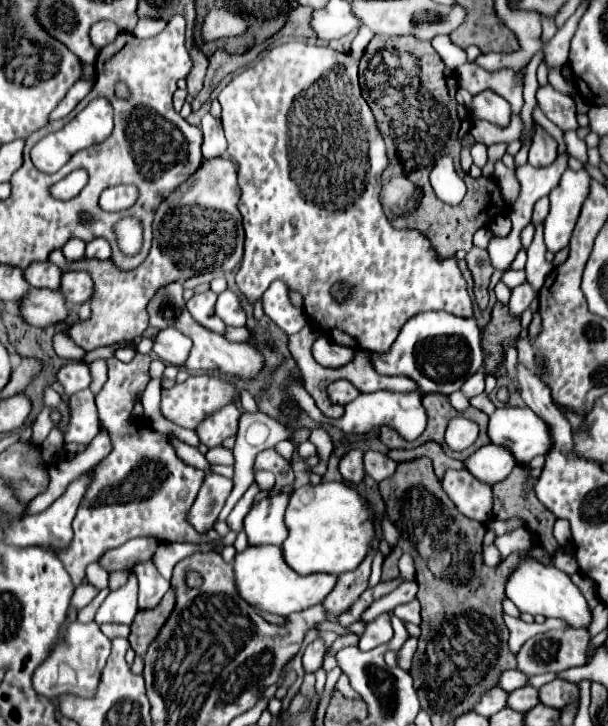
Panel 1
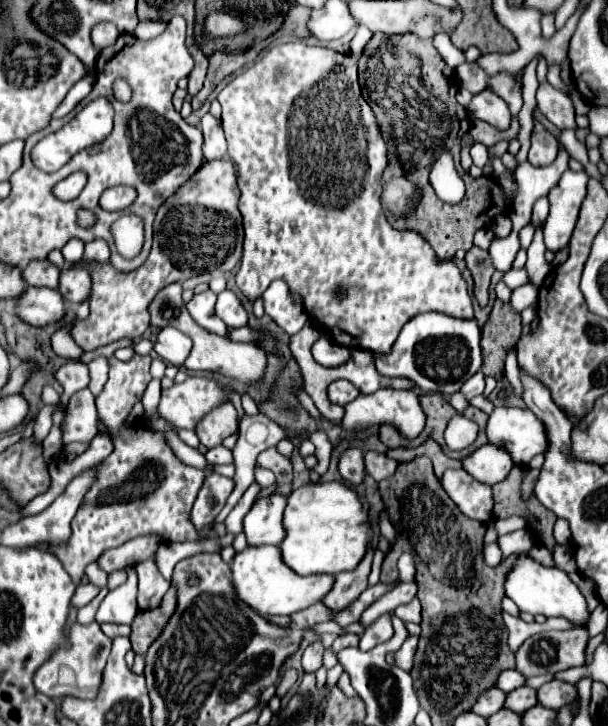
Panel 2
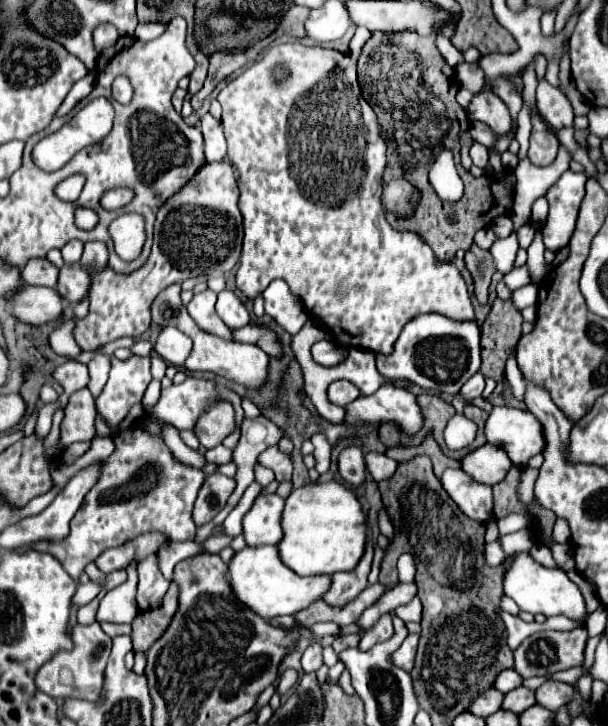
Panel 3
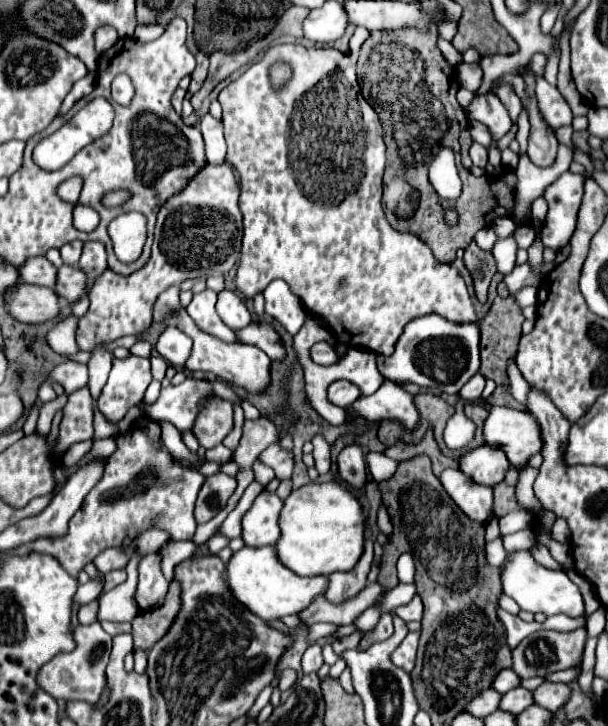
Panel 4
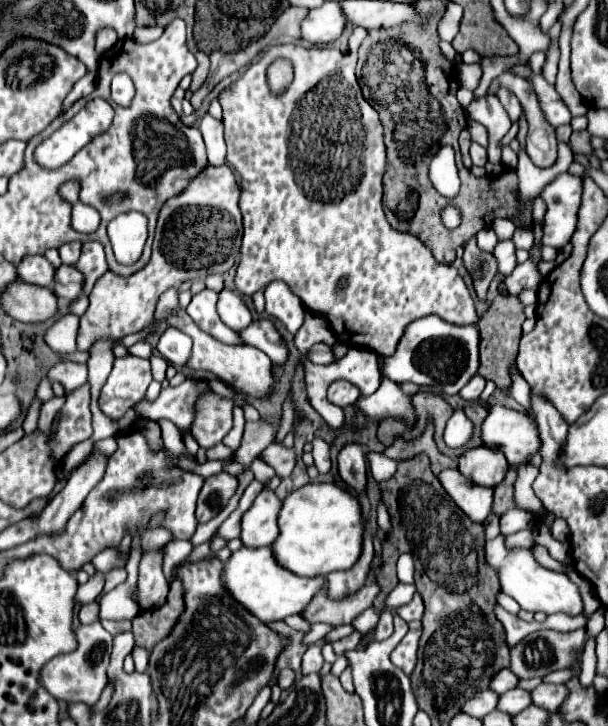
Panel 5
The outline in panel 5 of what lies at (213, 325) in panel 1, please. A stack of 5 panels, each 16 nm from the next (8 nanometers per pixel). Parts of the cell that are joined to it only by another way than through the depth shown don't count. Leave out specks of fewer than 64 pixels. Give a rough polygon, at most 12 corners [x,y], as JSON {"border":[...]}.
{"border":[[204,288],[186,312],[224,344],[244,344],[216,312],[218,292]]}

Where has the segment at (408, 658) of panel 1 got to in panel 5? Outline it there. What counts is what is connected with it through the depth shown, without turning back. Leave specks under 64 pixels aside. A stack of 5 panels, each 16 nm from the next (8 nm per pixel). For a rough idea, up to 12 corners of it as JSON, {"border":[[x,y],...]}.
{"border":[[408,630],[392,650],[394,666],[412,674],[422,630]]}

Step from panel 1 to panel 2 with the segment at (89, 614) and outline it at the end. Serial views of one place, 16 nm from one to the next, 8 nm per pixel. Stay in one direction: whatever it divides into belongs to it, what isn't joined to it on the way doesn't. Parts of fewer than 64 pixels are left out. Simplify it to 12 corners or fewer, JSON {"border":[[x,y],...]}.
{"border":[[108,589],[99,594],[84,608],[78,610],[78,622],[94,622],[94,616]]}

